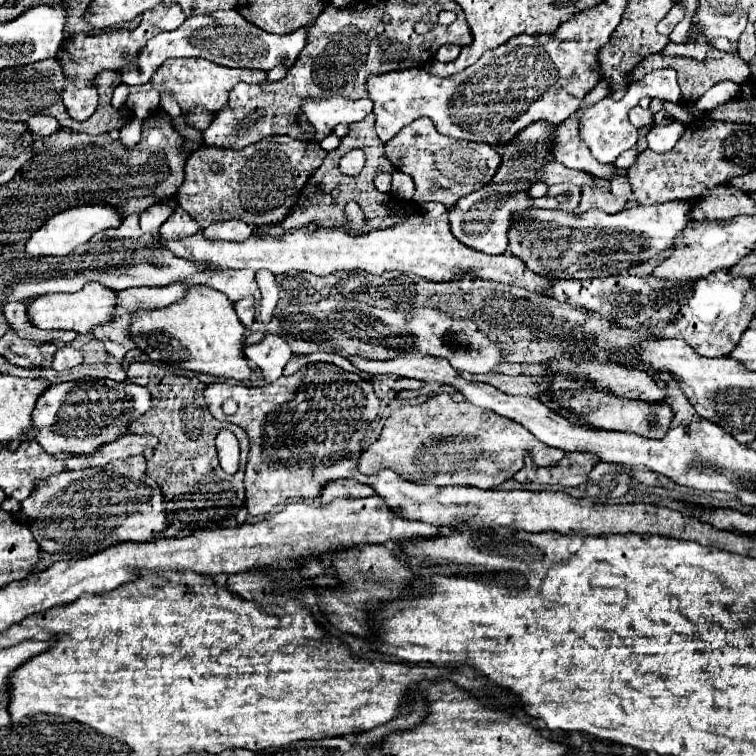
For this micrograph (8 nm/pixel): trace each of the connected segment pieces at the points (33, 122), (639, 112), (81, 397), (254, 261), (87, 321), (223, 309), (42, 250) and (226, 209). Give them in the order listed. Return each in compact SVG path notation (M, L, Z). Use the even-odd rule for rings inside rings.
M34 115L32 119L28 119L28 127L32 133L44 137L58 129L58 121L56 117L50 117L50 115Z
M636 105L634 109L630 109L630 123L632 123L634 127L642 127L642 125L652 123L652 111L642 109L640 105Z
M80 379L80 381L66 381L56 383L46 389L46 393L40 395L36 401L34 413L32 413L32 427L28 429L26 437L38 441L46 453L94 453L94 449L114 441L114 437L122 437L126 433L128 425L132 423L132 409L150 409L152 397L150 391L142 385L136 385L132 381L112 381L112 379Z
M446 213L438 219L410 219L388 229L376 229L368 233L350 233L346 229L318 229L308 233L304 227L286 233L282 239L274 237L250 237L242 243L232 241L208 241L200 233L186 237L182 241L166 241L174 255L188 261L202 261L212 267L228 269L252 269L252 271L272 271L274 275L286 271L308 271L314 275L330 275L336 271L364 269L372 275L382 275L386 271L414 273L430 281L452 281L464 273L474 273L480 279L502 281L510 285L524 287L534 293L550 291L550 279L530 271L520 257L514 255L486 255L462 245L452 233Z
M90 283L84 289L76 293L52 293L52 295L40 295L26 303L26 311L30 321L40 329L70 329L76 333L88 333L98 325L110 323L116 319L116 291L106 289L98 283Z
M192 287L182 301L170 307L136 311L132 313L130 331L138 349L142 349L152 361L242 383L250 383L254 375L244 355L246 327L240 322L228 297L216 289Z
M110 205L72 207L72 209L66 209L62 213L56 213L40 229L36 229L32 233L32 237L26 241L26 253L30 253L30 255L68 255L78 245L82 245L90 237L94 237L96 233L100 233L100 231L104 231L108 227L118 227L120 223L122 223L120 213Z
M286 135L266 137L238 151L202 145L186 161L186 179L176 201L200 227L226 219L246 221L254 229L272 227L286 217L306 179L324 157L326 151L316 141L298 141ZM214 163L220 165L220 171L212 169Z

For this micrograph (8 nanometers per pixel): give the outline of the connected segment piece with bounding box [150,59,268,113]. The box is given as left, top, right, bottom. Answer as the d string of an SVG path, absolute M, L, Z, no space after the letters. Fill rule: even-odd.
M170 59L156 69L150 85L156 91L168 91L178 101L182 113L192 113L194 109L206 109L210 113L218 113L226 107L228 93L236 83L244 81L260 85L266 83L266 75L268 73L262 69L230 69L210 63L206 59Z

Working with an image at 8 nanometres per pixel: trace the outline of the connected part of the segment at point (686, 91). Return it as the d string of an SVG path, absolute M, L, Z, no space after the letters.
M710 49L706 61L702 63L686 57L666 57L664 65L670 65L676 71L686 73L686 79L682 77L682 107L686 107L694 115L694 119L706 117L706 111L698 111L694 103L714 83L724 79L744 79L746 83L750 77L748 63L744 59L718 49Z

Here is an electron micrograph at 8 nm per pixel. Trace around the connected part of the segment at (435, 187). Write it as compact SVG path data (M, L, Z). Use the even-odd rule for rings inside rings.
M420 117L406 125L394 139L386 143L386 155L398 171L408 173L416 183L414 201L428 203L438 201L446 207L454 205L462 195L474 193L486 185L500 165L500 155L488 143L474 143L452 139L436 131L434 123L428 117Z

